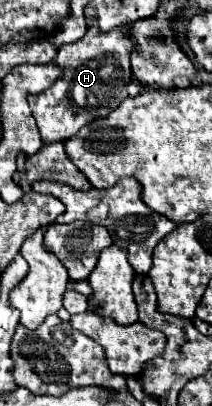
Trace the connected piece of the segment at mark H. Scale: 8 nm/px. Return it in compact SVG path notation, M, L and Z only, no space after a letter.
M98 23L90 25L80 41L60 47L56 63L62 67L64 75L48 91L28 99L46 145L76 135L80 127L92 123L94 119L106 117L128 97L132 51L134 43L130 41L130 25L118 25L104 33Z

